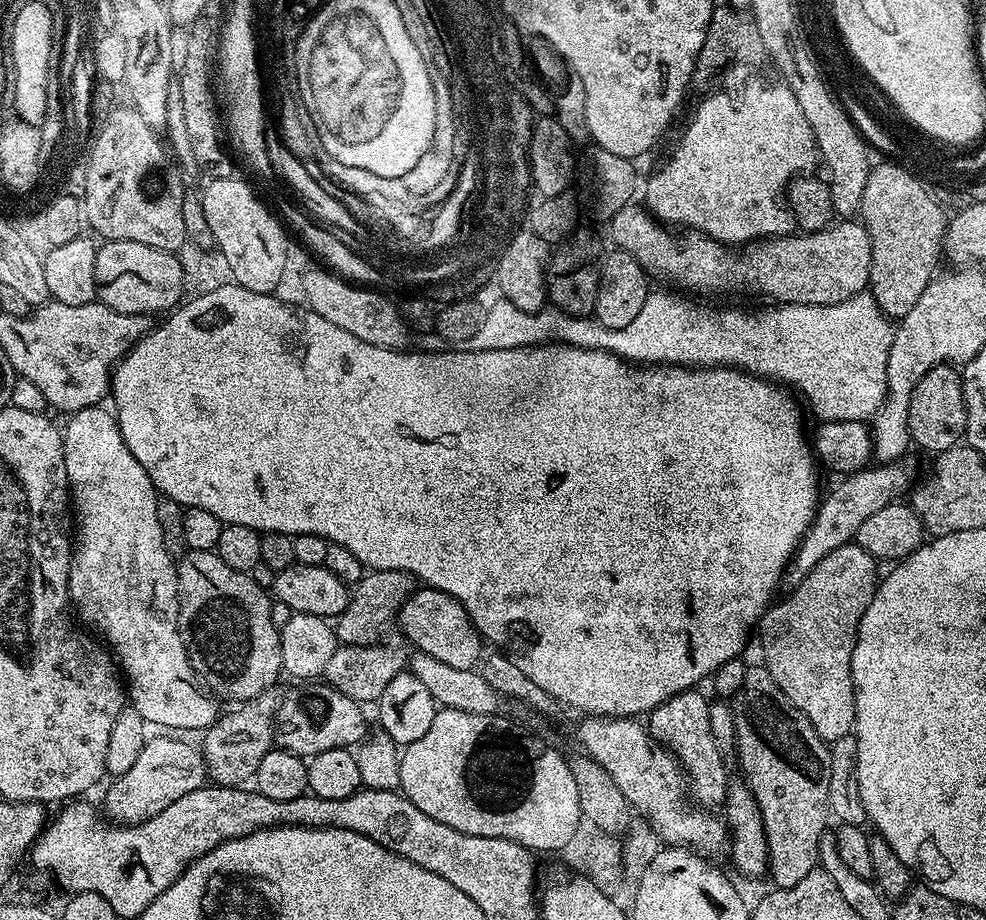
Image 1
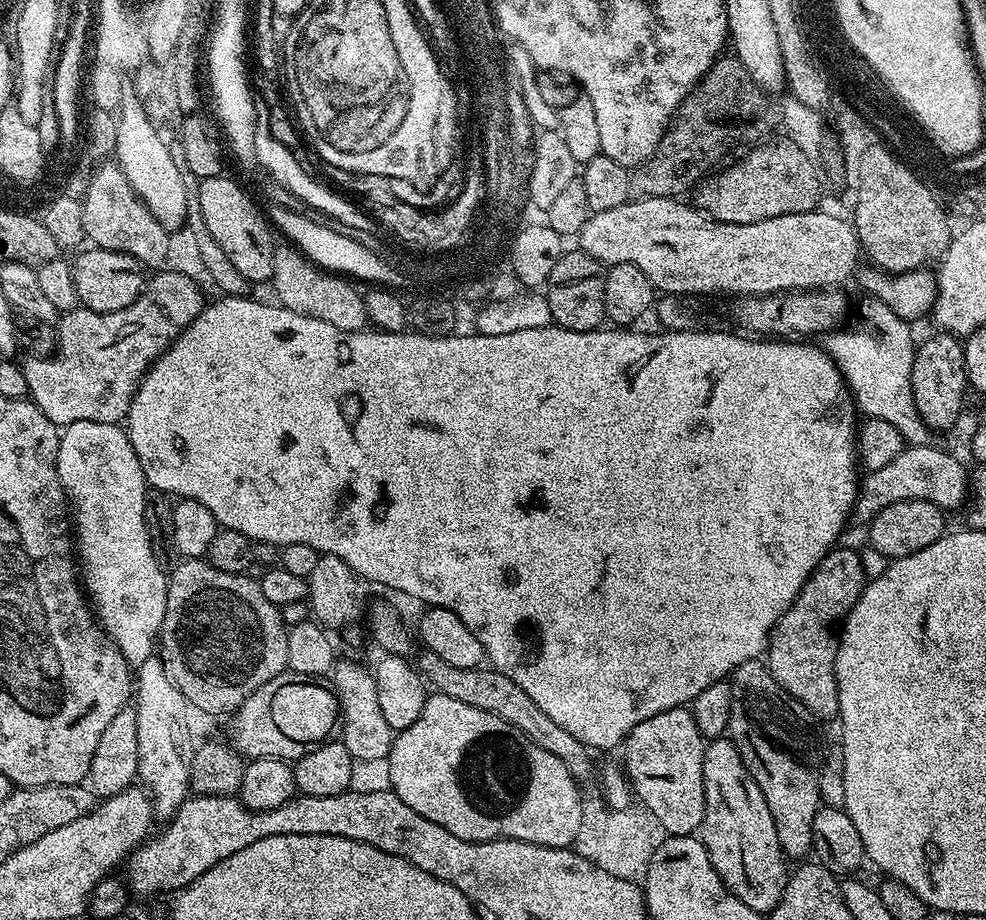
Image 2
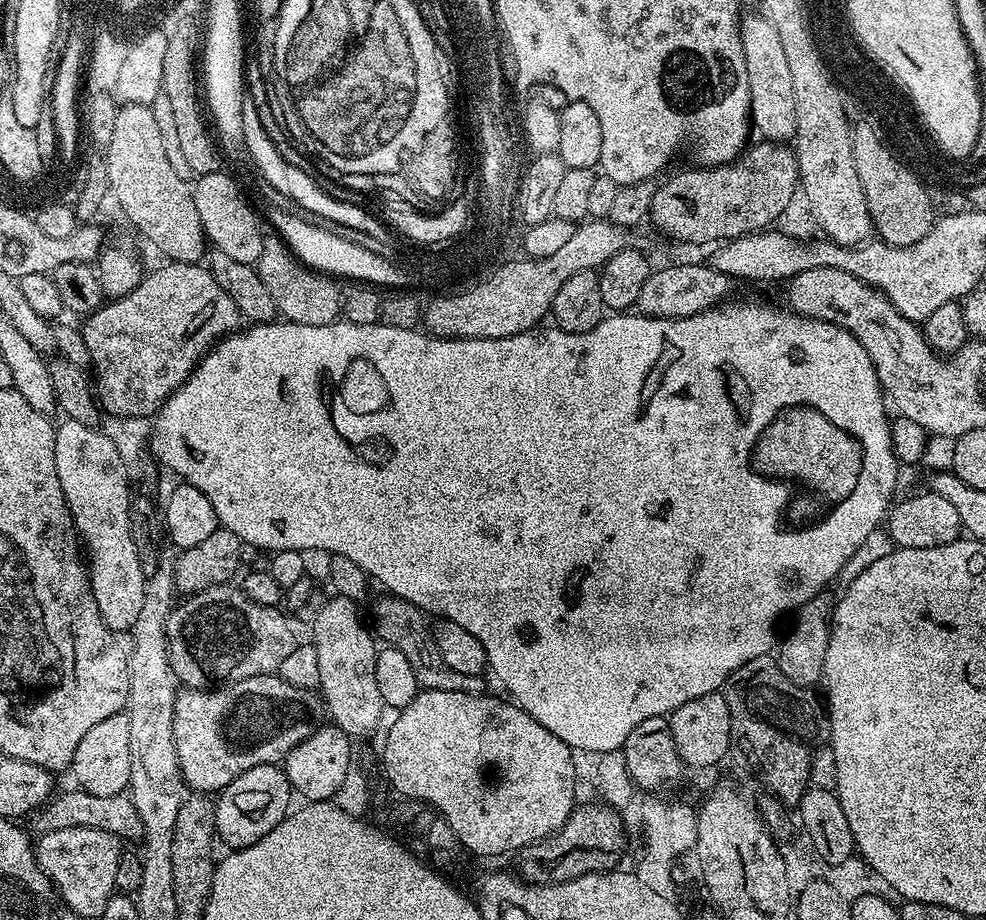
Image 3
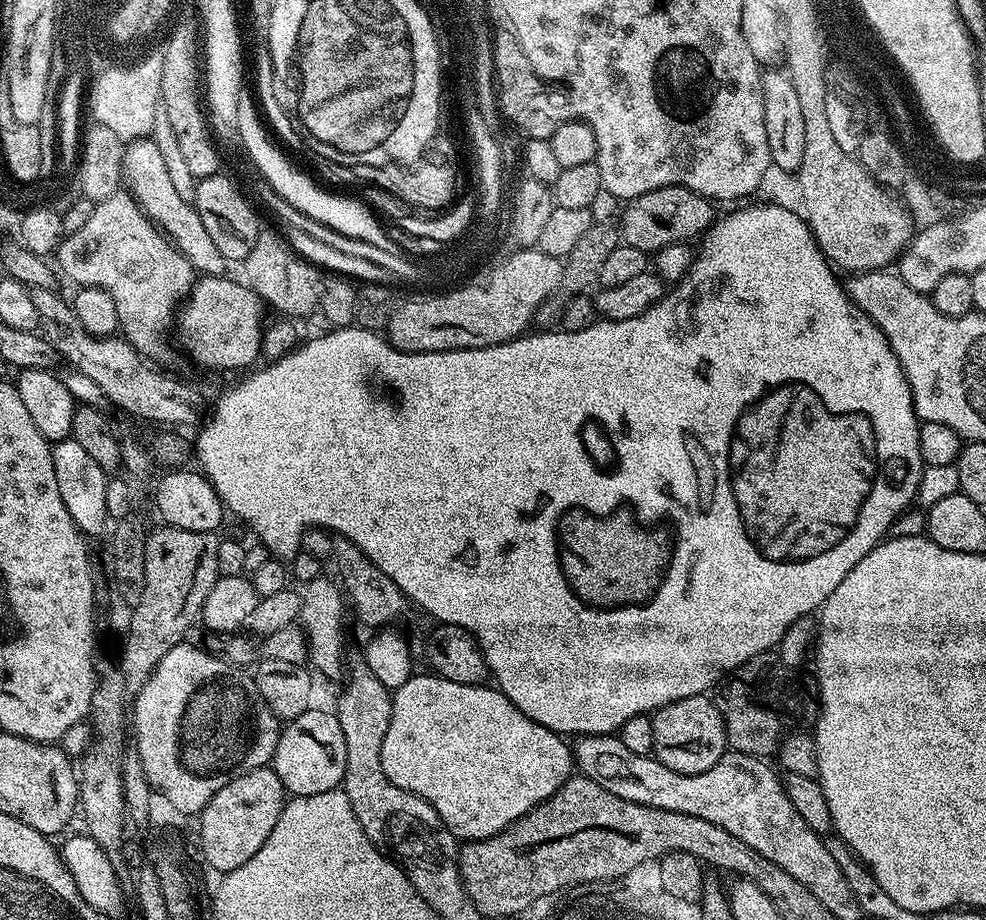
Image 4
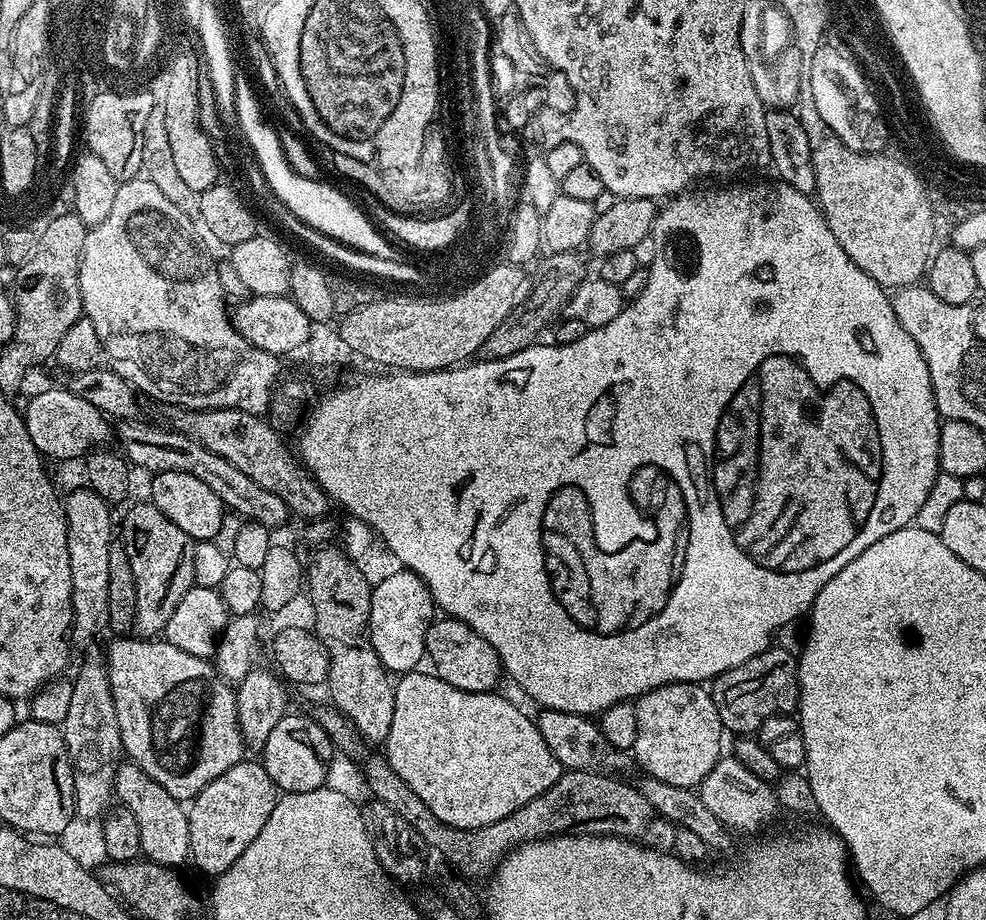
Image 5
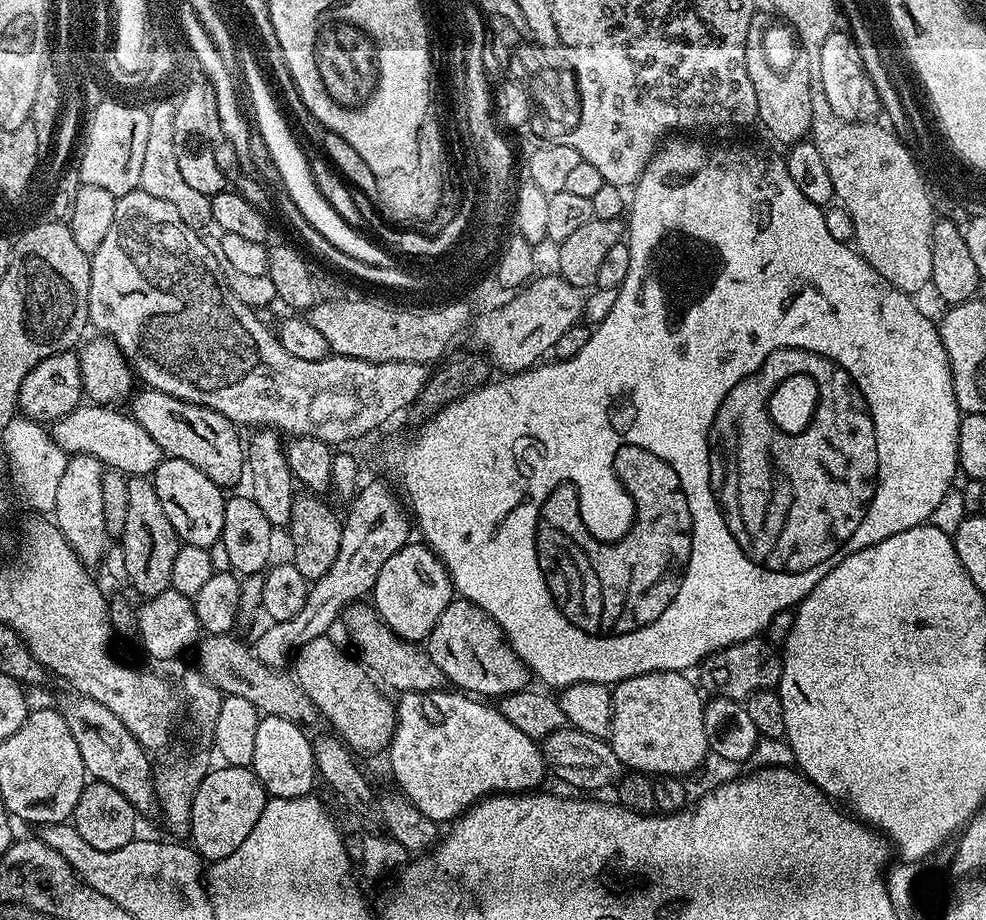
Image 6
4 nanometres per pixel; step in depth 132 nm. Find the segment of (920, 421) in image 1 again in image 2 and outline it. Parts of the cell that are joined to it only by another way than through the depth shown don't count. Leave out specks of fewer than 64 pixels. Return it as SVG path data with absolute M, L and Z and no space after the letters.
M937 331L935 335L915 345L912 357L912 397L922 422L926 422L933 433L940 434L943 428L955 426L964 408L964 392L969 391L969 386L961 337L942 331Z

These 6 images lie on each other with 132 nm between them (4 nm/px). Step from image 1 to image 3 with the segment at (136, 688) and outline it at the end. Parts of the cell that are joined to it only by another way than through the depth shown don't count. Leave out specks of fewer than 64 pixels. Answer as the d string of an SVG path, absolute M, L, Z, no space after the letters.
M70 419L63 423L56 428L54 462L72 522L86 549L86 567L92 581L94 602L98 602L98 610L108 628L117 634L127 633L142 611L146 594L134 524L132 528L133 497L128 496L127 467L120 456L119 443L100 432L99 427L84 426Z

